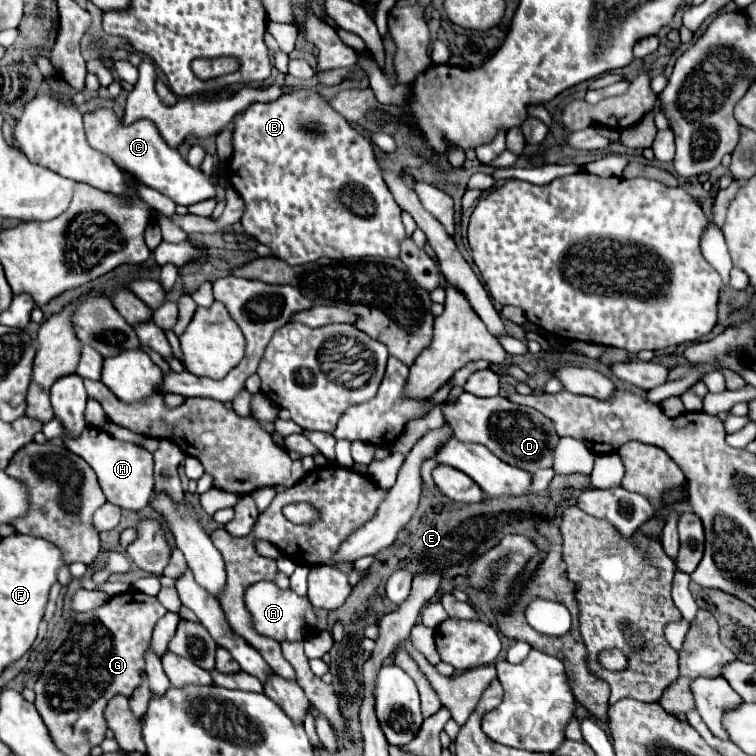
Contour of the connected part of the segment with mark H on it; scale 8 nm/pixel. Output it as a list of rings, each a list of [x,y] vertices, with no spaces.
[[[87,425],[85,431],[77,439],[69,439],[69,435],[65,435],[63,443],[71,453],[83,457],[93,467],[109,503],[115,503],[123,509],[139,511],[151,501],[151,495],[153,495],[153,455],[147,449],[143,449],[135,443],[119,441],[119,439],[111,437],[109,433],[105,433],[97,427],[91,427],[91,425]]]

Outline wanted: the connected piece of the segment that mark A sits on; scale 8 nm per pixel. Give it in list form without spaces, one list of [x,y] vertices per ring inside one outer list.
[[[255,583],[245,591],[245,605],[253,615],[253,625],[257,633],[267,635],[275,641],[303,641],[317,623],[317,615],[307,597],[297,595],[291,589],[279,589],[275,583]]]

